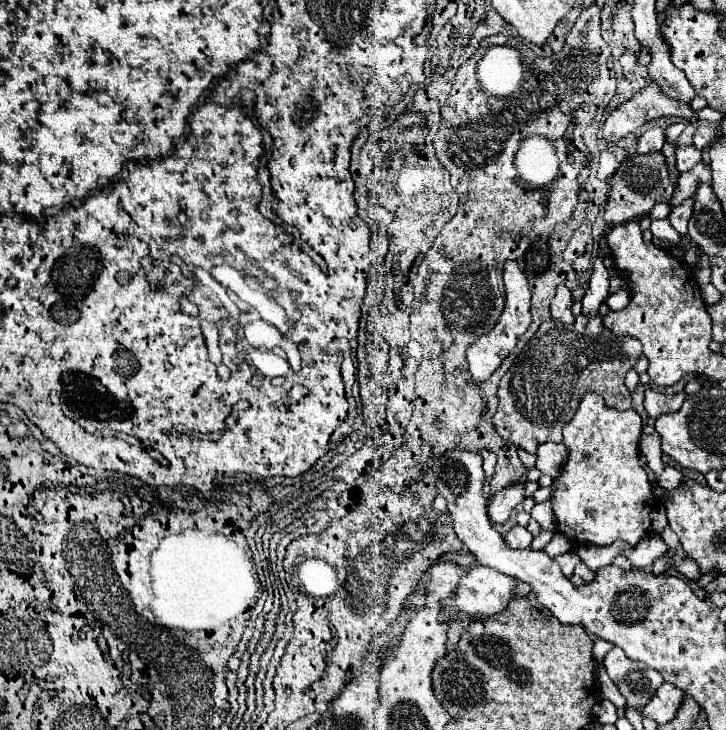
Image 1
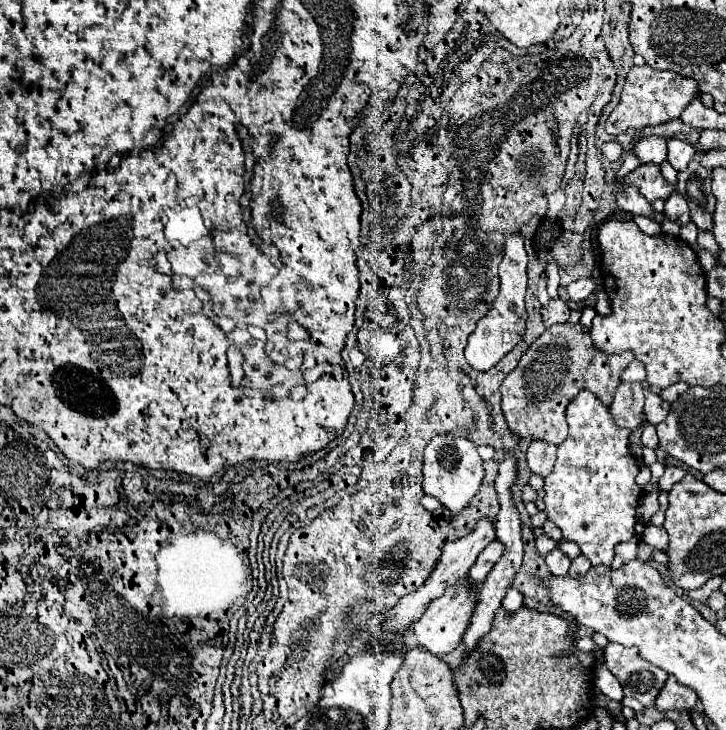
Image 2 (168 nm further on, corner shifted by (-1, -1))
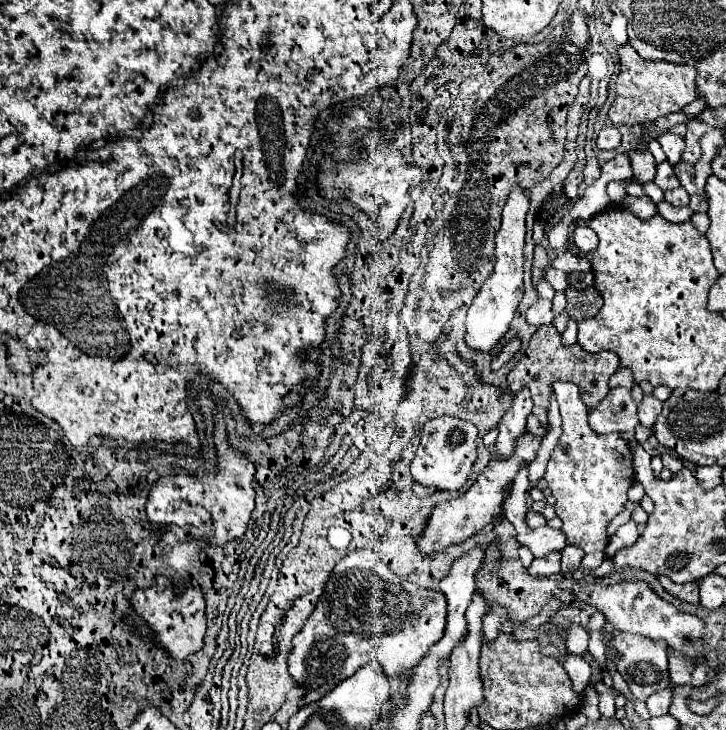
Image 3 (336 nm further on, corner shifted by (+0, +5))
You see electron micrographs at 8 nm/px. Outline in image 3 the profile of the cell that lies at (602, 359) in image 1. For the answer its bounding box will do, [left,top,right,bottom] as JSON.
[507,325,617,409]

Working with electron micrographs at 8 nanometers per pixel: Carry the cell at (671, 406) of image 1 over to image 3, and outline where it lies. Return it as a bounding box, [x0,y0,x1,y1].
[639,395,661,427]

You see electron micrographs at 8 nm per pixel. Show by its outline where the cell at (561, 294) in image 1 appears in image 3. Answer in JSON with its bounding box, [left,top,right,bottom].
[527,299,553,327]

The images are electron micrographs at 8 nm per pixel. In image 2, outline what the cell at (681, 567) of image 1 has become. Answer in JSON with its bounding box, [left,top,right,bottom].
[642,525,668,551]

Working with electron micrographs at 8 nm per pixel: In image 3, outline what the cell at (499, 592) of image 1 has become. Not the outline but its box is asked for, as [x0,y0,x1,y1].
[289,549,445,703]

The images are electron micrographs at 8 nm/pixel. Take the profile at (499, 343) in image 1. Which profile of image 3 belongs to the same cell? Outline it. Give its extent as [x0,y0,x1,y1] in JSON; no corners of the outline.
[465,185,529,351]

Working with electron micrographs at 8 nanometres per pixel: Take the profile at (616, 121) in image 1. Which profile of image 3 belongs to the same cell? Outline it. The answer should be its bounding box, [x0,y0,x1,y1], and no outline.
[609,43,697,125]

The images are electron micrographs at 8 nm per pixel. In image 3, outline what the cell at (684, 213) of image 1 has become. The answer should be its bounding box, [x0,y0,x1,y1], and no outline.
[665,187,689,207]

